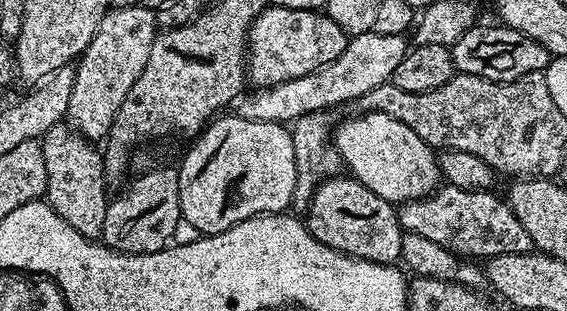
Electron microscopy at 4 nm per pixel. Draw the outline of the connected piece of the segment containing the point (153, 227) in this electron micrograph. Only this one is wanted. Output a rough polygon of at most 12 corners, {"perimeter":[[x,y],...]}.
{"perimeter":[[177,169],[150,170],[107,201],[100,241],[125,254],[171,245]]}

